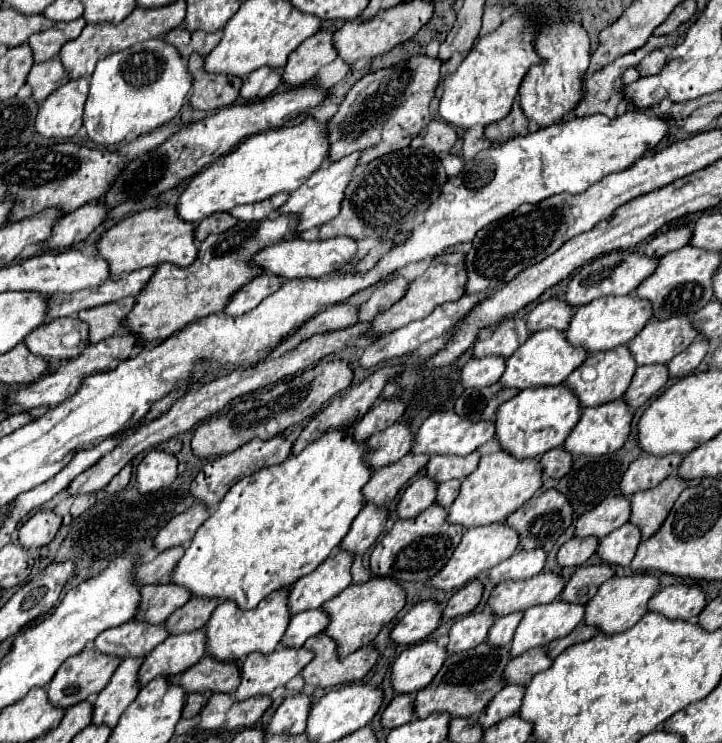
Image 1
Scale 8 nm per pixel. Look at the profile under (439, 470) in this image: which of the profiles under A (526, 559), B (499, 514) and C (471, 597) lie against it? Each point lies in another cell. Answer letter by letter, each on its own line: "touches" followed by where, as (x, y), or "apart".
A: apart
B: touches (475, 469)
C: apart

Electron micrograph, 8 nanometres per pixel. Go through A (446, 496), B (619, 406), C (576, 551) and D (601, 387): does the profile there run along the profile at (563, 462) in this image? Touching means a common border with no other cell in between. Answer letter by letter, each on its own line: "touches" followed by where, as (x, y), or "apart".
A: apart
B: touches (568, 451)
C: apart
D: apart

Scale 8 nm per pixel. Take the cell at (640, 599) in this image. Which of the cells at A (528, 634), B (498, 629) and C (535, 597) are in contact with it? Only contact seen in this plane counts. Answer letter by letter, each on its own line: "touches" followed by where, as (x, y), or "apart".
A: touches (584, 613)
B: apart
C: apart

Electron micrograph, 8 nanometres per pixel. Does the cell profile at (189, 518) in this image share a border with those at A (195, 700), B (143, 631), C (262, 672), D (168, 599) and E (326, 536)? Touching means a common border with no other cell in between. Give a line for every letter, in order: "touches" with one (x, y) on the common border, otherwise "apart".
A: apart
B: apart
C: apart
D: apart
E: touches (199, 527)

